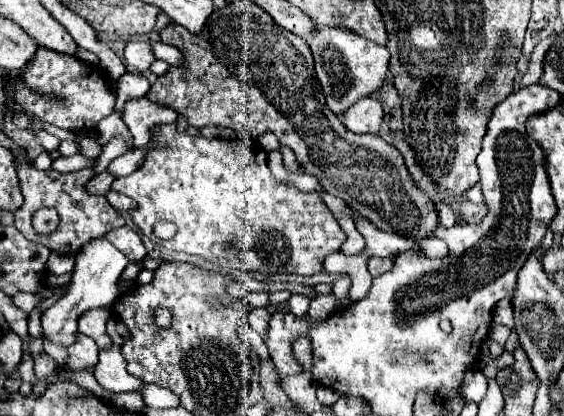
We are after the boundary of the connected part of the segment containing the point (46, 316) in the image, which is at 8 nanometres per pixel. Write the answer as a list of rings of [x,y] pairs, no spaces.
[[[105,237],[93,239],[89,245],[83,245],[75,257],[75,273],[71,277],[69,291],[65,295],[61,295],[61,299],[51,309],[43,311],[43,315],[41,315],[41,337],[49,339],[51,343],[63,345],[63,347],[73,345],[77,339],[77,319],[85,311],[107,307],[107,305],[115,303],[115,299],[119,297],[117,279],[121,277],[127,263],[129,263],[127,257],[123,253],[115,251],[115,247],[111,247],[111,243],[105,241]]]

